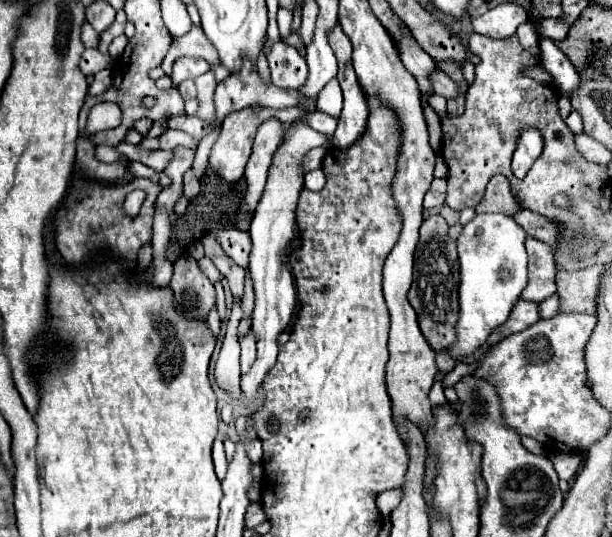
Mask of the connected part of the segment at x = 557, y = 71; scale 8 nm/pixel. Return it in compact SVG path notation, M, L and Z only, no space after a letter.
M541 37L539 45L541 45L543 69L553 77L553 81L561 89L561 93L569 97L573 93L573 89L579 85L579 73L569 63L569 59L561 53L561 49L555 45L553 39Z

